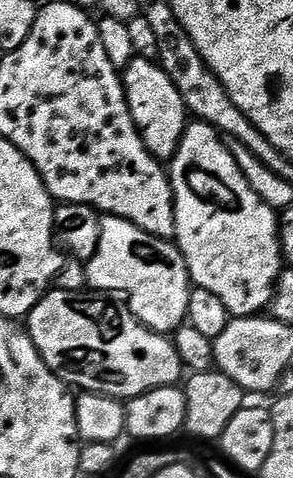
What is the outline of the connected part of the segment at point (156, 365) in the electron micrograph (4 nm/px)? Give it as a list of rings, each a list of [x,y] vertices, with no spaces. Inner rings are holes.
[[[51,288],[47,290],[45,296],[38,301],[36,308],[32,308],[32,312],[28,316],[28,333],[30,339],[36,344],[36,348],[40,352],[40,356],[48,364],[48,368],[57,378],[62,379],[67,386],[77,388],[82,392],[89,392],[91,394],[106,394],[109,398],[116,398],[119,400],[129,400],[140,396],[149,390],[155,390],[161,386],[178,386],[184,378],[184,367],[180,356],[176,352],[173,341],[167,335],[158,334],[155,330],[150,330],[135,318],[134,313],[130,311],[125,305],[117,306],[117,301],[111,300],[106,296],[94,296],[98,298],[85,298],[86,294],[82,292],[75,292],[73,290],[64,290],[61,288]]]

